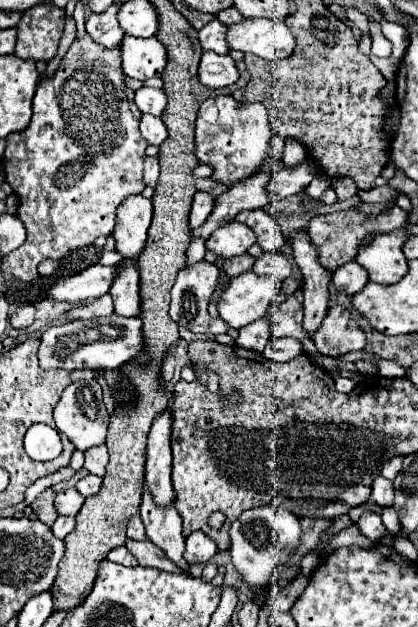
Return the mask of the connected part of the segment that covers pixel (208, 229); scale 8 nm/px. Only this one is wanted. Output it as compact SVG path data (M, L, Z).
M259 171L255 173L255 177L249 177L247 181L239 181L239 185L233 185L227 193L219 195L215 199L215 207L207 217L207 221L191 231L193 239L209 239L215 229L233 221L241 211L263 209L269 203L269 195L267 195L269 179L271 173Z

